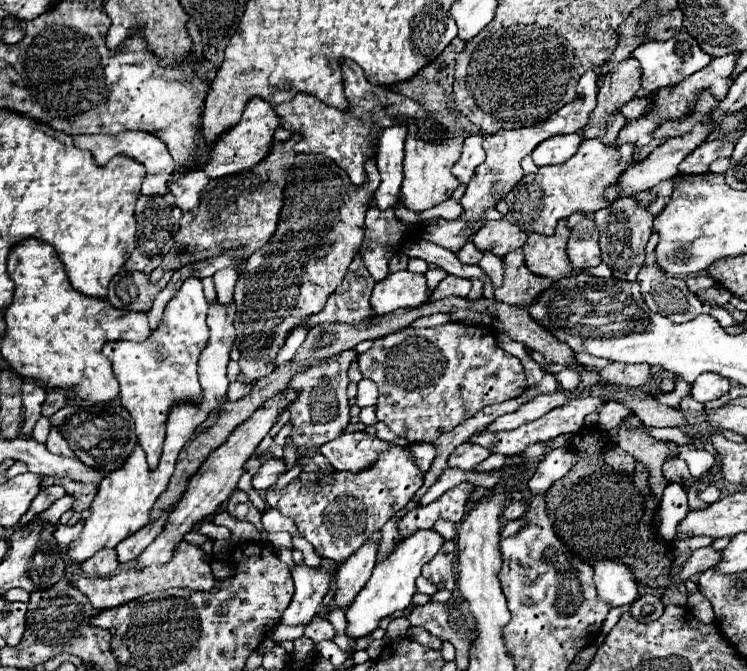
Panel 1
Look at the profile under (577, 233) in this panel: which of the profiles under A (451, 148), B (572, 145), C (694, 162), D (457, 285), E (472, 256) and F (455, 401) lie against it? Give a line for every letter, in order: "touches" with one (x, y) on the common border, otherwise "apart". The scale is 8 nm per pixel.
A: apart
B: apart
C: apart
D: apart
E: apart
F: apart

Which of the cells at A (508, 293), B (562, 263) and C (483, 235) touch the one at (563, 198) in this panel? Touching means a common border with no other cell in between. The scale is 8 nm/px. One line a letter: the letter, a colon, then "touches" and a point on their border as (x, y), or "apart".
A: apart
B: touches (546, 234)
C: touches (515, 225)

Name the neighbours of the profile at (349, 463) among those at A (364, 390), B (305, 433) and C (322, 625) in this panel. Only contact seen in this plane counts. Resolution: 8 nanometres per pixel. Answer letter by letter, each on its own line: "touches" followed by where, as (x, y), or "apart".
A: apart
B: touches (325, 457)
C: apart

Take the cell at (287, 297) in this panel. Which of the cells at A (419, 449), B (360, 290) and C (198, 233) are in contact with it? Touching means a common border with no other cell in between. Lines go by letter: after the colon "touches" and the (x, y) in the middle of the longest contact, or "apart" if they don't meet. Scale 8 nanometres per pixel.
A: apart
B: touches (325, 303)
C: touches (279, 213)

